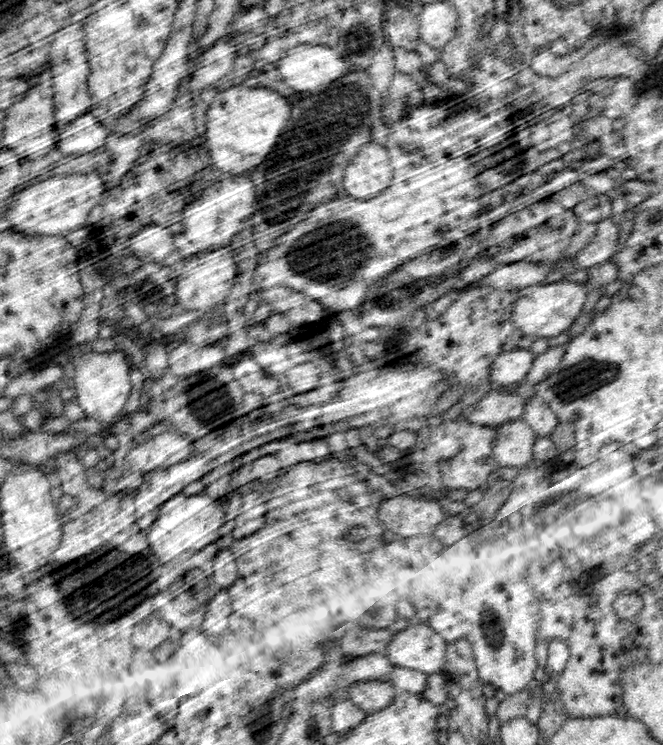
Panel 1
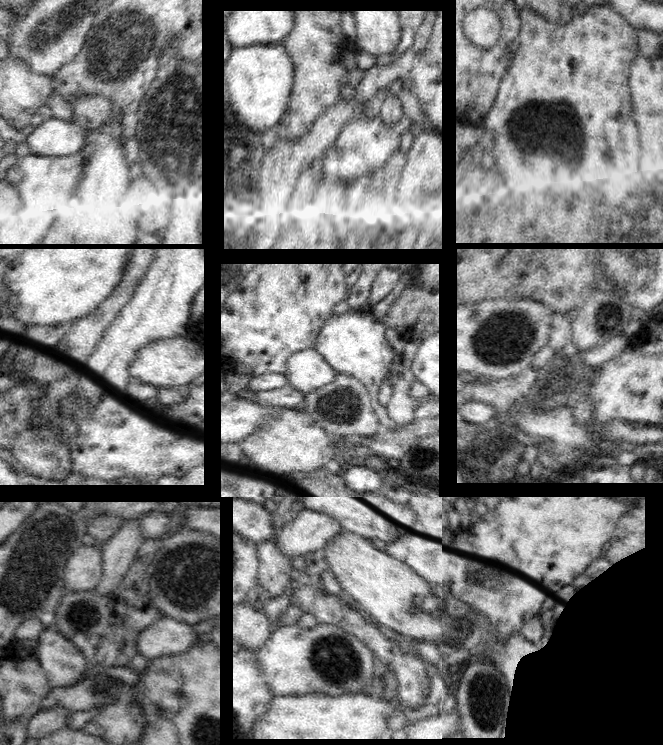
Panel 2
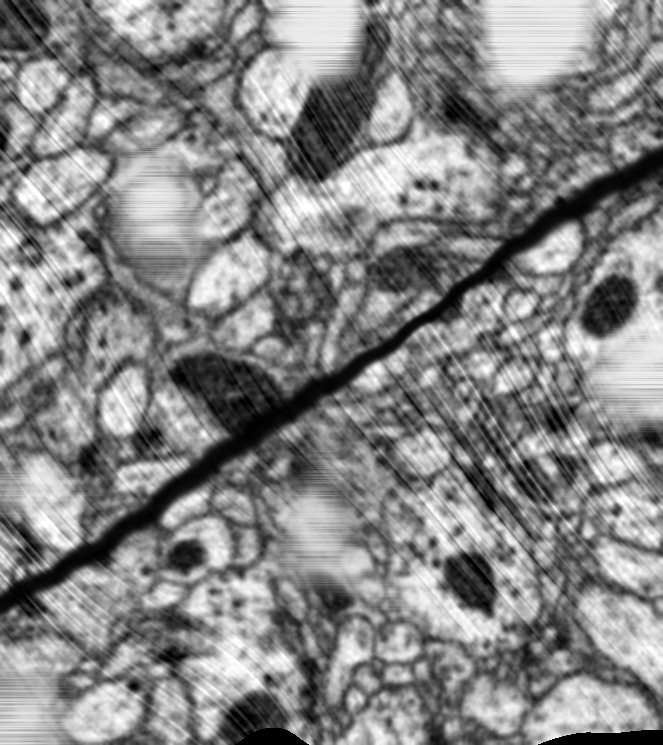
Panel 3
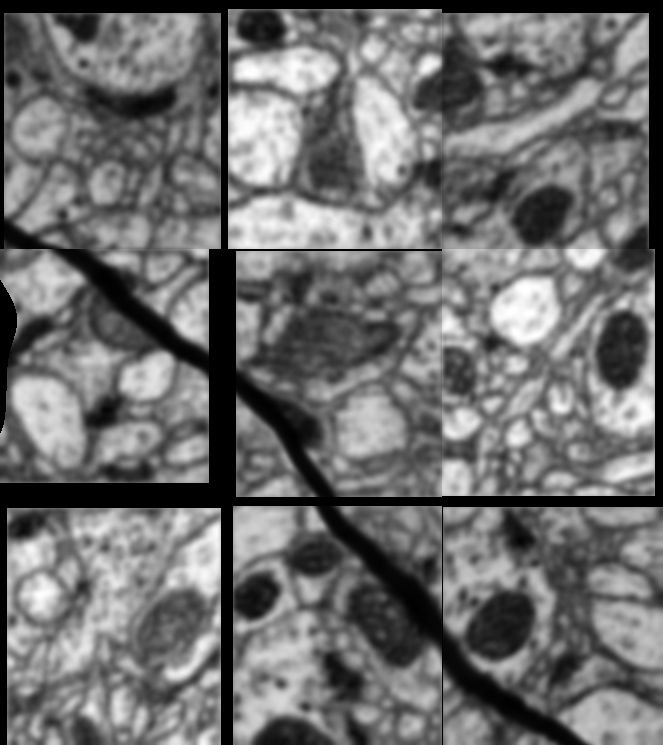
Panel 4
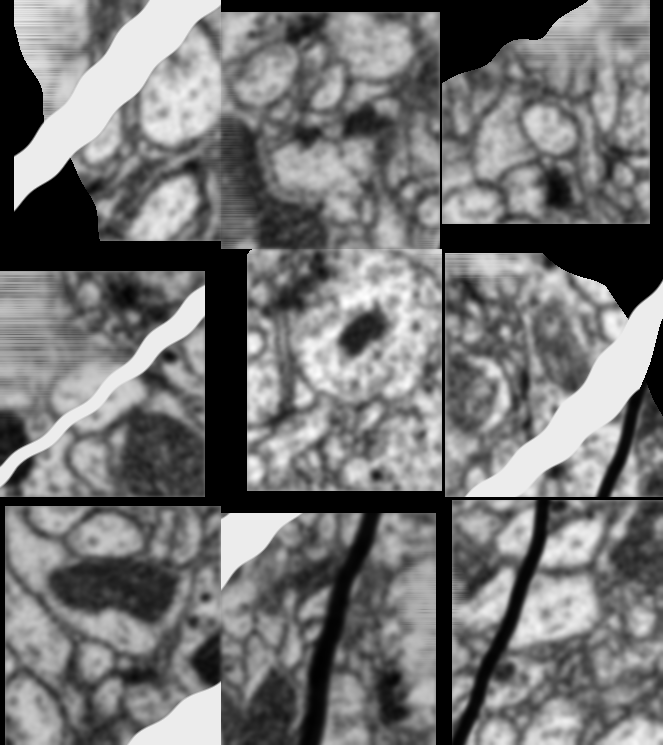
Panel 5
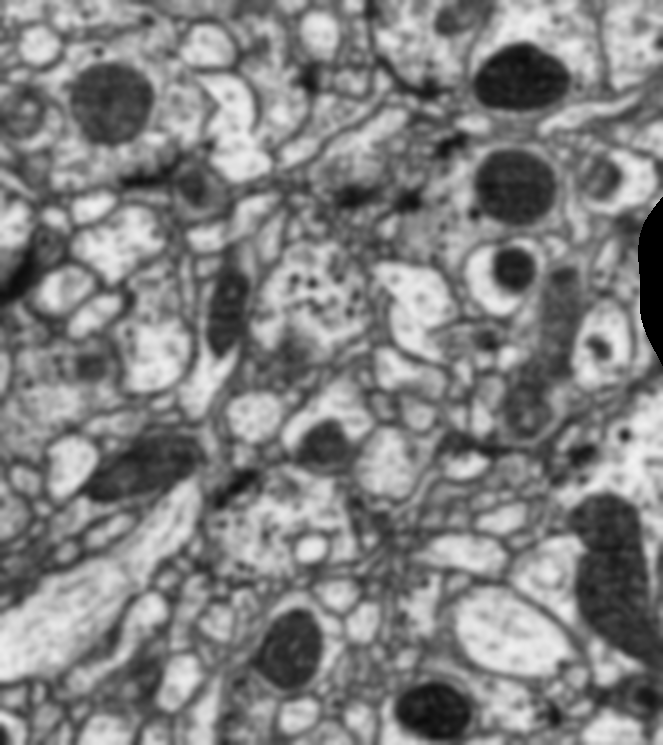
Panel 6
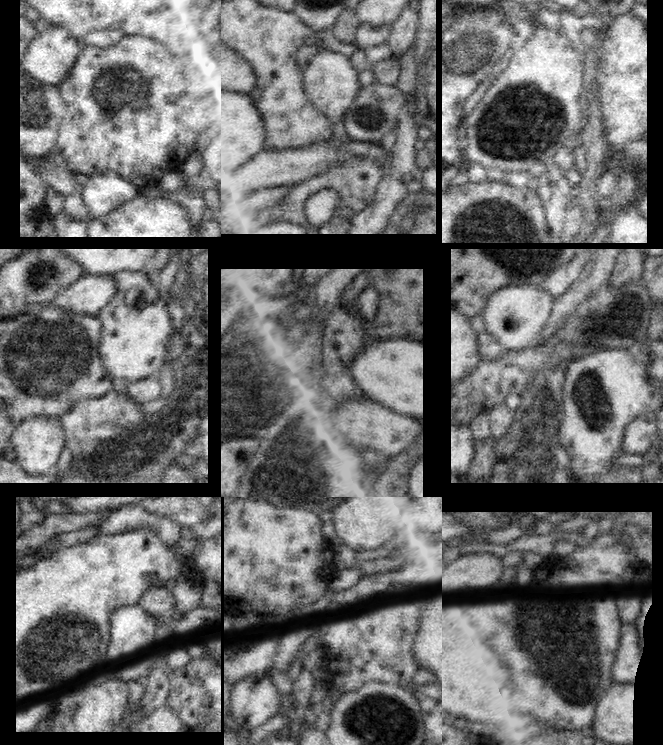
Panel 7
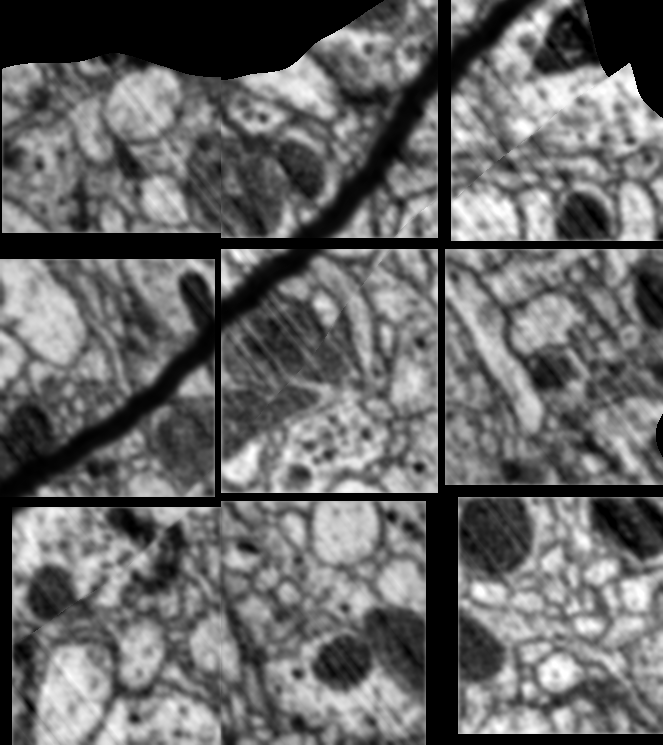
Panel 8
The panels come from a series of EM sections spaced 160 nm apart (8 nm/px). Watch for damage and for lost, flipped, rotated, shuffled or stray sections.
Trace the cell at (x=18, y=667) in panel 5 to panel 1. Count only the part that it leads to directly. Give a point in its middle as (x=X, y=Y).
(x=86, y=135)

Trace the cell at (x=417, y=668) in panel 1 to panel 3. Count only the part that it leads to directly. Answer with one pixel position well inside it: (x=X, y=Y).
(x=400, y=643)

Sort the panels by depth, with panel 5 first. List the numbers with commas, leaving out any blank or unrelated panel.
5, 2, 6, 7, 8, 4, 3, 1

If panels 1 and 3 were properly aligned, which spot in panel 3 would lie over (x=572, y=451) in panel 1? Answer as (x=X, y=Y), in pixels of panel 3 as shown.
(x=583, y=392)

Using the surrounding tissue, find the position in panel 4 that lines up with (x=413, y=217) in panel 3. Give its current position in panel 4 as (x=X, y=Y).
(x=432, y=274)

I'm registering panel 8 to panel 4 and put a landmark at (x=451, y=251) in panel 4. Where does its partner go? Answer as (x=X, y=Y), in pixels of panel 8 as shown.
(x=427, y=458)

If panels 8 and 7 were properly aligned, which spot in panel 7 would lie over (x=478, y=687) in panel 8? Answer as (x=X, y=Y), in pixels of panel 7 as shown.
(x=659, y=311)

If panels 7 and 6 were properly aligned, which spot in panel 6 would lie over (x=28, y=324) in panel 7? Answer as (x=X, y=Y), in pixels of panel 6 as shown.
(x=71, y=333)

